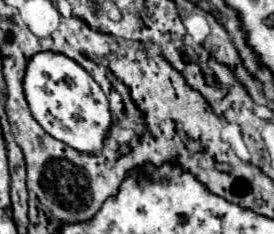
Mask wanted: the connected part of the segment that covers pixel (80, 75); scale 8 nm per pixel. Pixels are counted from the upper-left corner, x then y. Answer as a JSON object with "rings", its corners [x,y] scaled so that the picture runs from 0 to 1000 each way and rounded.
{"rings":[[[135,222],[99,265],[99,299],[84,325],[84,393],[120,504],[150,530],[164,564],[179,564],[186,581],[201,581],[208,598],[252,615],[259,632],[288,650],[361,650],[361,632],[376,624],[376,581],[391,573],[391,547],[405,538],[398,436],[376,410],[376,385],[361,376],[361,359],[274,256],[208,222]]]}

